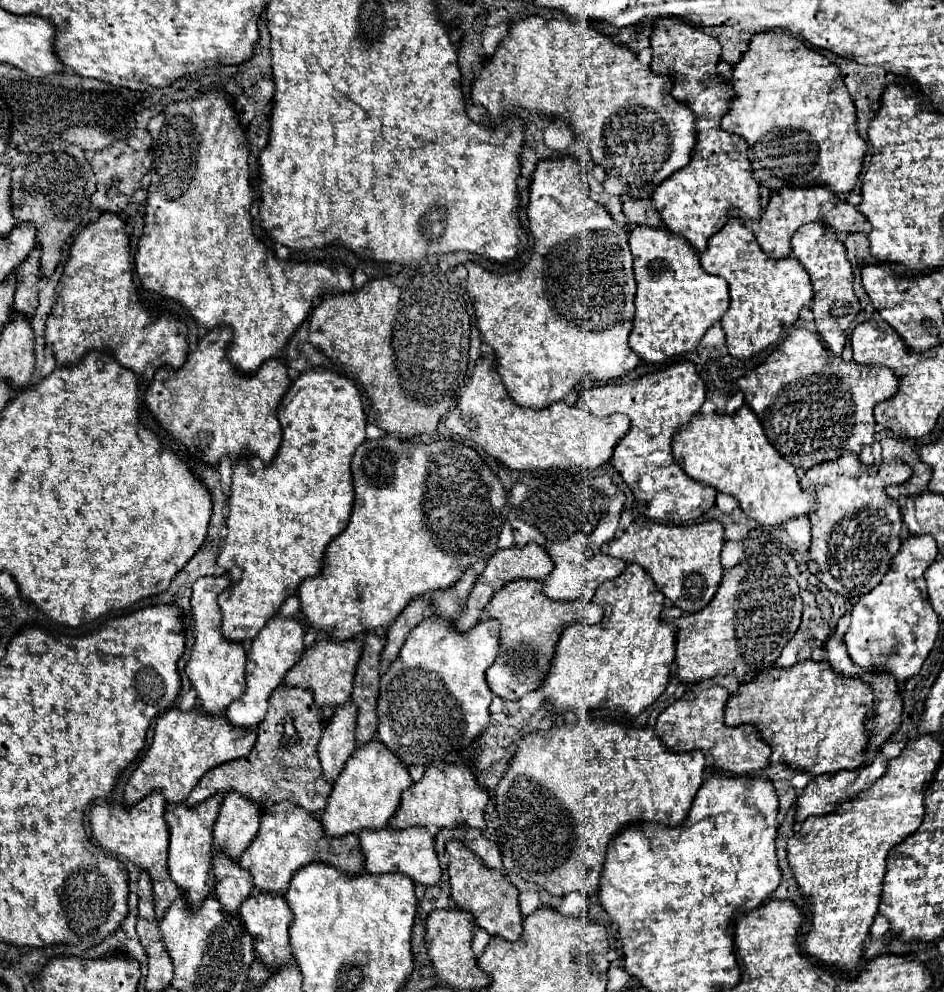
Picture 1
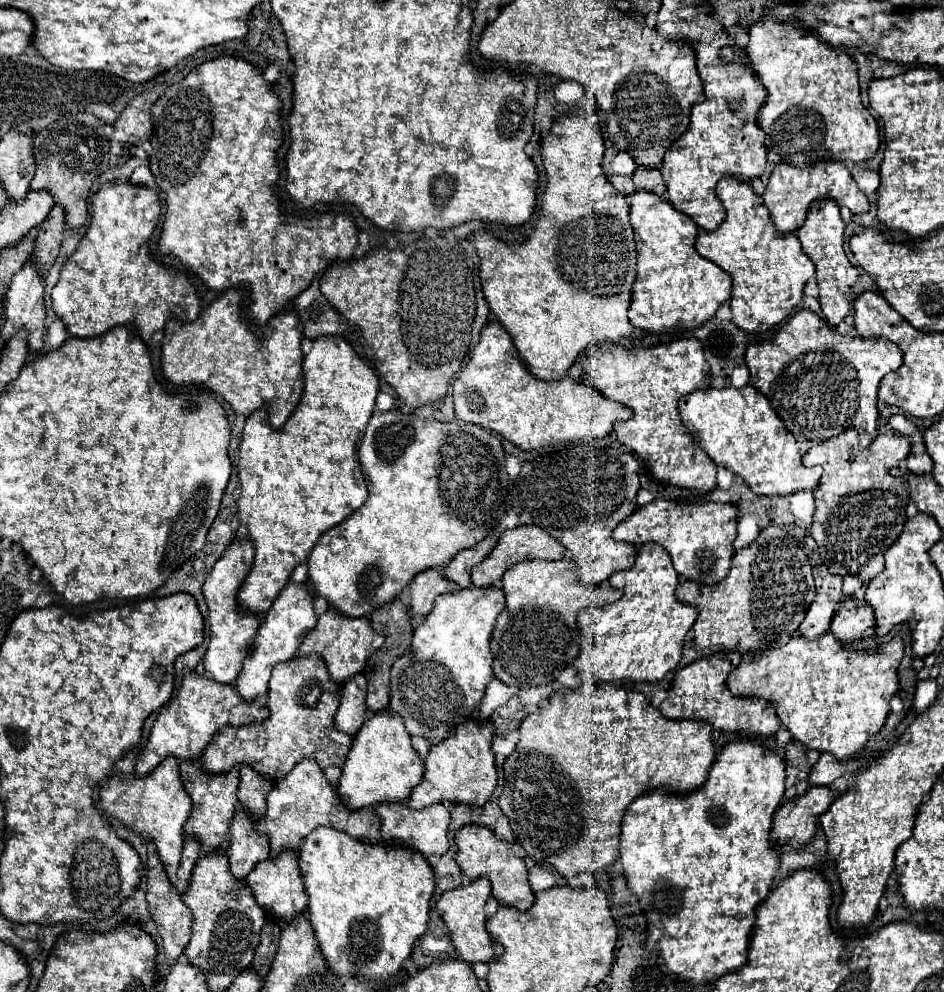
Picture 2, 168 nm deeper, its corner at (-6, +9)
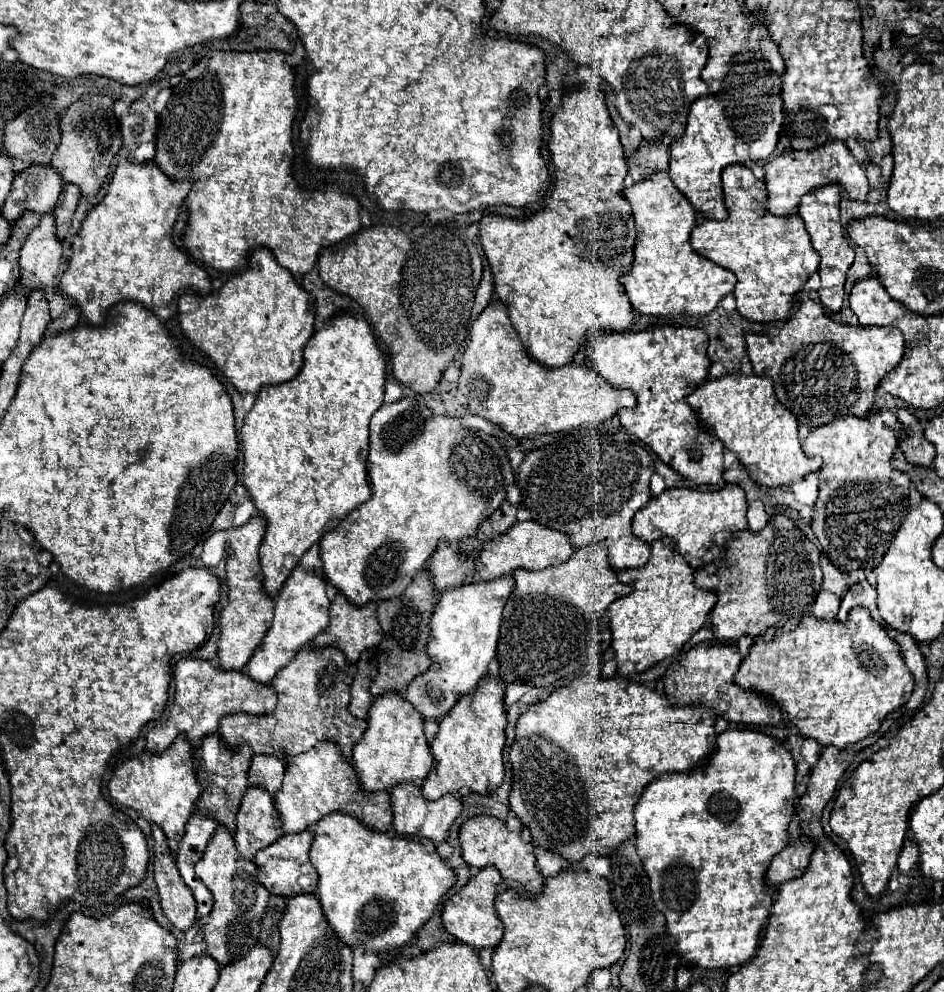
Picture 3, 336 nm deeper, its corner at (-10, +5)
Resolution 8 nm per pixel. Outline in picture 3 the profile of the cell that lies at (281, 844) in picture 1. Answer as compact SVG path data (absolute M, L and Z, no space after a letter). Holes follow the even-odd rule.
M318 742L318 746L310 748L304 754L298 754L292 760L290 768L284 774L282 788L274 794L274 806L284 834L304 832L324 816L334 812L348 814L376 832L388 832L392 826L392 808L388 792L364 794L358 786L352 764L342 758L340 748L332 742Z

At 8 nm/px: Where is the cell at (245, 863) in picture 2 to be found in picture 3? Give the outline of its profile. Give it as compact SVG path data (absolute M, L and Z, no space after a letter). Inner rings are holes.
M250 786L236 814L236 850L238 856L252 860L258 850L270 846L282 836L274 800L266 790Z

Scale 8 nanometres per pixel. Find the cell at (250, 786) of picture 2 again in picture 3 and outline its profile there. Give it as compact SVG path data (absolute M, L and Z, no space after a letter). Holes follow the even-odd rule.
M254 754L252 766L248 770L250 786L258 786L270 794L276 794L278 788L282 788L282 778L284 778L284 764L278 758L266 754Z

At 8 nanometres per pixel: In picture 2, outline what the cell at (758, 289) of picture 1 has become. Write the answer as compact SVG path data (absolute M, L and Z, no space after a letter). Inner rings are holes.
M726 176L718 182L716 194L726 208L726 218L716 230L702 230L698 234L696 250L730 274L732 322L746 332L766 332L790 316L800 304L804 286L814 276L814 264L804 254L794 232L780 234L776 230L770 210L762 204L762 196L754 192L750 182Z

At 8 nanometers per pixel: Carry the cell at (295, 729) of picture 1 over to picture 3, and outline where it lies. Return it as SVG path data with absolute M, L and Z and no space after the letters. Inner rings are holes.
M304 646L304 650L294 656L294 662L290 662L284 670L278 670L274 678L274 690L278 696L276 710L270 716L226 716L220 722L218 736L230 750L248 746L254 754L284 758L286 768L286 756L302 754L322 740L338 744L342 756L352 758L352 748L366 730L366 720L358 720L348 712L354 674L356 666L346 662L346 656L340 650Z

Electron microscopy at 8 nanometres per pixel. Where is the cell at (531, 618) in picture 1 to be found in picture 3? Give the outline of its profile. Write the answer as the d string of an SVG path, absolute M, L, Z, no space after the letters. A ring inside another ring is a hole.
M596 542L594 546L586 546L586 548L580 548L580 550L574 550L572 558L568 558L566 562L558 564L558 566L550 566L550 568L544 568L544 570L516 570L514 572L514 590L504 606L504 620L502 620L502 626L500 626L500 640L498 640L498 664L500 664L500 676L506 684L528 684L528 686L552 686L554 682L558 682L560 678L570 678L574 676L582 664L592 656L592 654L604 654L610 646L610 628L608 628L608 618L604 616L606 608L610 606L610 602L626 596L632 592L630 586L618 582L614 570L608 566L608 556L606 556L606 546L602 546L600 542Z

